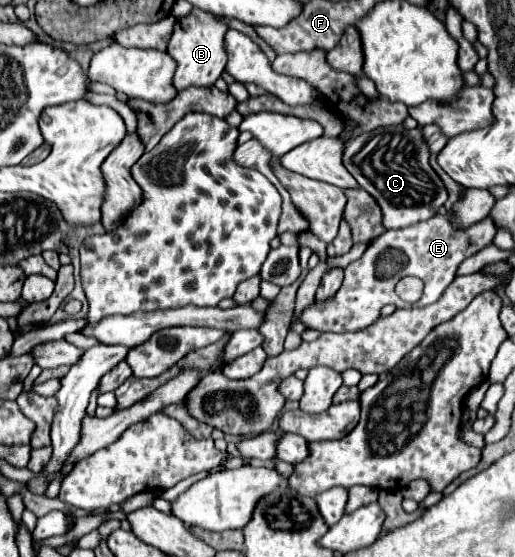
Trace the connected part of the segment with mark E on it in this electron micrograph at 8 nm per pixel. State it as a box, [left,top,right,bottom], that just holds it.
[300,216,496,332]

